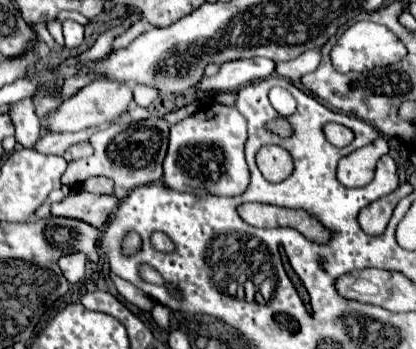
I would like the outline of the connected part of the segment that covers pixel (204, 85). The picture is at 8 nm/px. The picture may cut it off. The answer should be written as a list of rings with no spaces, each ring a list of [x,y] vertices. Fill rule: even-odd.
[[[267,58],[233,60],[221,64],[221,70],[213,78],[203,78],[199,90],[237,90],[249,82],[269,78],[275,72],[275,62]]]

